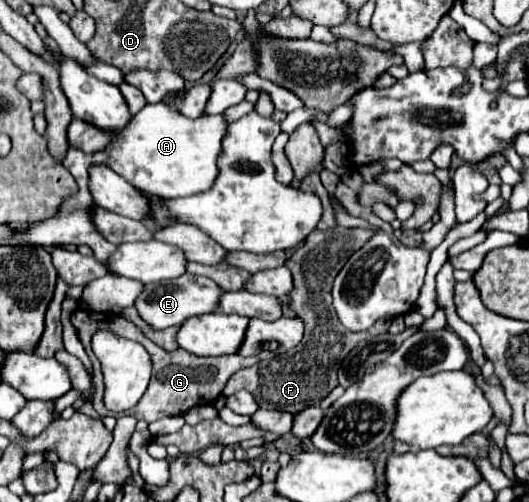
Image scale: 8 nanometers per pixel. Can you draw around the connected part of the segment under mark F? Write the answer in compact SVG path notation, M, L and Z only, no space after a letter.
M335 225L325 231L311 231L307 241L285 263L291 269L295 283L293 291L289 293L291 309L303 319L305 337L295 349L277 355L275 361L261 361L249 369L237 371L223 389L225 397L237 393L239 389L247 389L255 395L261 409L279 409L297 415L311 405L319 405L337 387L339 365L359 341L369 339L371 335L351 333L341 327L341 321L331 307L331 285L351 253L361 249L369 239L371 229L347 229Z

